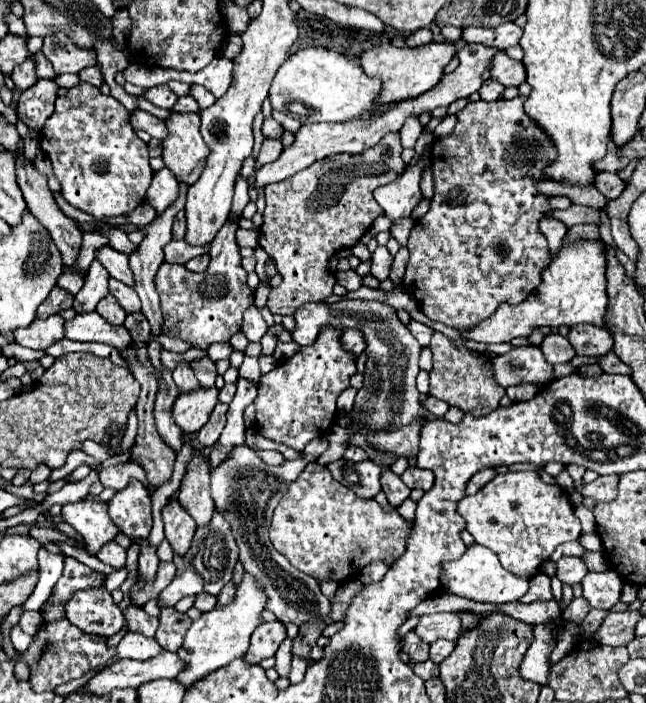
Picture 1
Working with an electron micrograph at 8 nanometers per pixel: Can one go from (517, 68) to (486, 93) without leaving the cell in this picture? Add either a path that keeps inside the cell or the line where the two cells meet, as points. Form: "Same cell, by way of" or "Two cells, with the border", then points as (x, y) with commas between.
Two cells, with the border (490, 78), (494, 81), (500, 82), (500, 85), (503, 85), (505, 88)

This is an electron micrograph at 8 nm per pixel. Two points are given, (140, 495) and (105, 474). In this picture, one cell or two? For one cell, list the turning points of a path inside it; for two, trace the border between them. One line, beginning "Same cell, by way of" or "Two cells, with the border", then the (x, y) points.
Two cells, with the border (118, 491), (120, 489), (123, 489), (126, 485), (128, 485), (130, 479), (133, 478), (135, 480), (141, 481), (144, 485), (149, 486)

